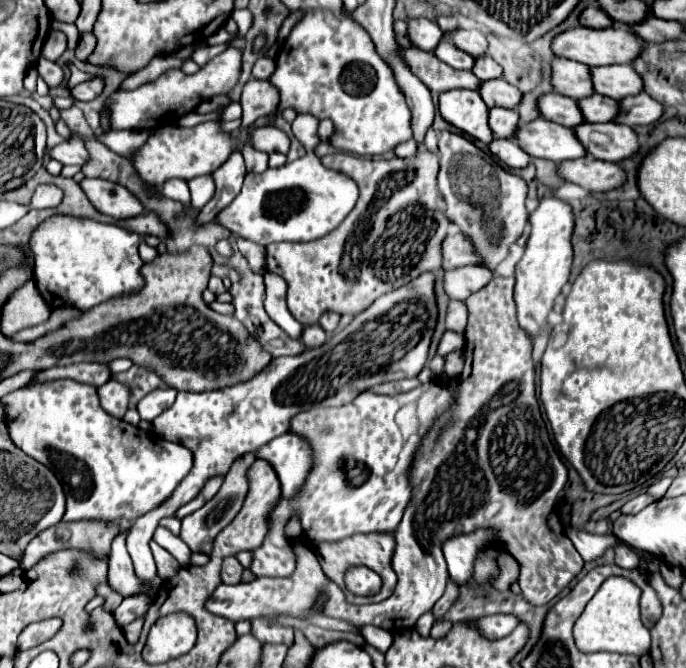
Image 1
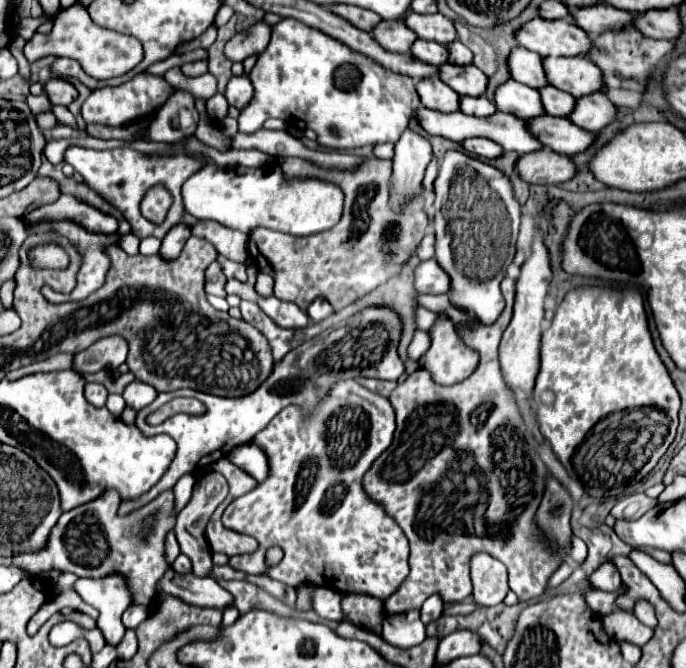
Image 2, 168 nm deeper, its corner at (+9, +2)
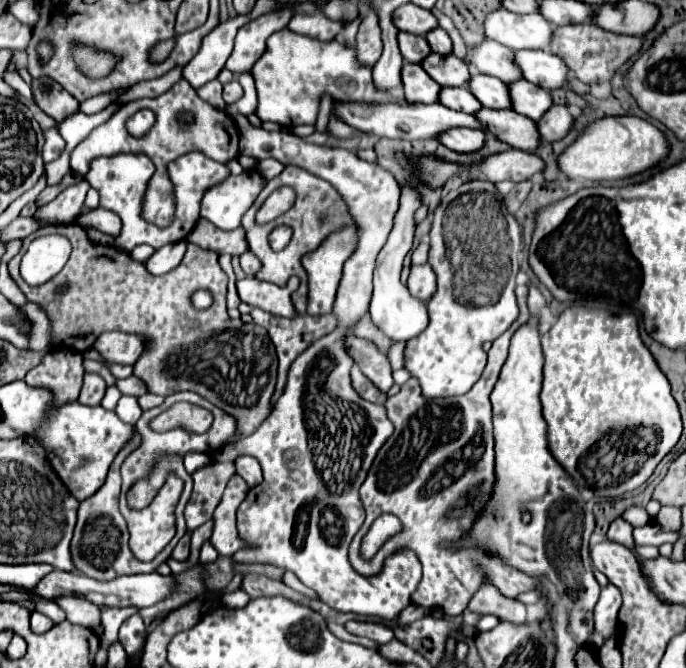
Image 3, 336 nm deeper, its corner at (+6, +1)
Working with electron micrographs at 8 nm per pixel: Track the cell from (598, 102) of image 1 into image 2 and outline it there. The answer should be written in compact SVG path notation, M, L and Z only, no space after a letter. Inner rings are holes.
M543 87L541 89L541 101L543 107L547 111L547 115L555 115L555 117L569 117L575 109L575 97L571 97L571 93L563 93L561 89L555 87Z

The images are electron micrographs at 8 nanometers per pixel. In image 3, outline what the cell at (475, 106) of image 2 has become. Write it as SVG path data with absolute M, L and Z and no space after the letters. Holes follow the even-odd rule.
M452 86L440 90L438 102L442 102L442 106L446 106L450 110L458 110L458 112L466 112L466 114L474 114L482 108L466 88L452 88Z

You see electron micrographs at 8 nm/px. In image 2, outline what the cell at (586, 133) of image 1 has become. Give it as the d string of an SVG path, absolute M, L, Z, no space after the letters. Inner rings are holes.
M535 117L529 119L529 129L535 133L535 137L539 137L543 145L563 155L583 153L597 139L597 133L575 127L575 123L571 123L567 117Z

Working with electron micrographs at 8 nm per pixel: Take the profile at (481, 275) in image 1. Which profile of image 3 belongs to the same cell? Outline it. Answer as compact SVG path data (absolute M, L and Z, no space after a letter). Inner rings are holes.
M430 264L412 266L406 286L414 298L420 298L422 302L426 302L426 298L430 298L436 288L436 274L434 274L432 266Z

